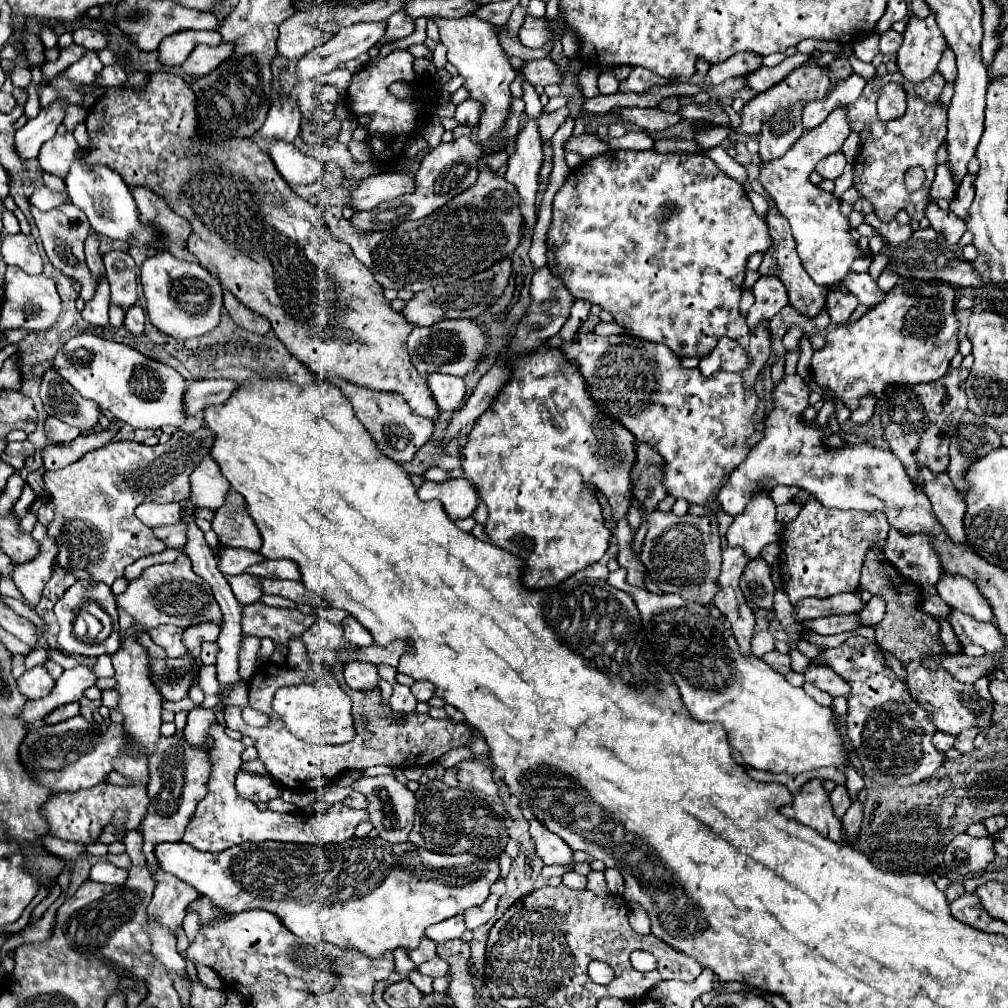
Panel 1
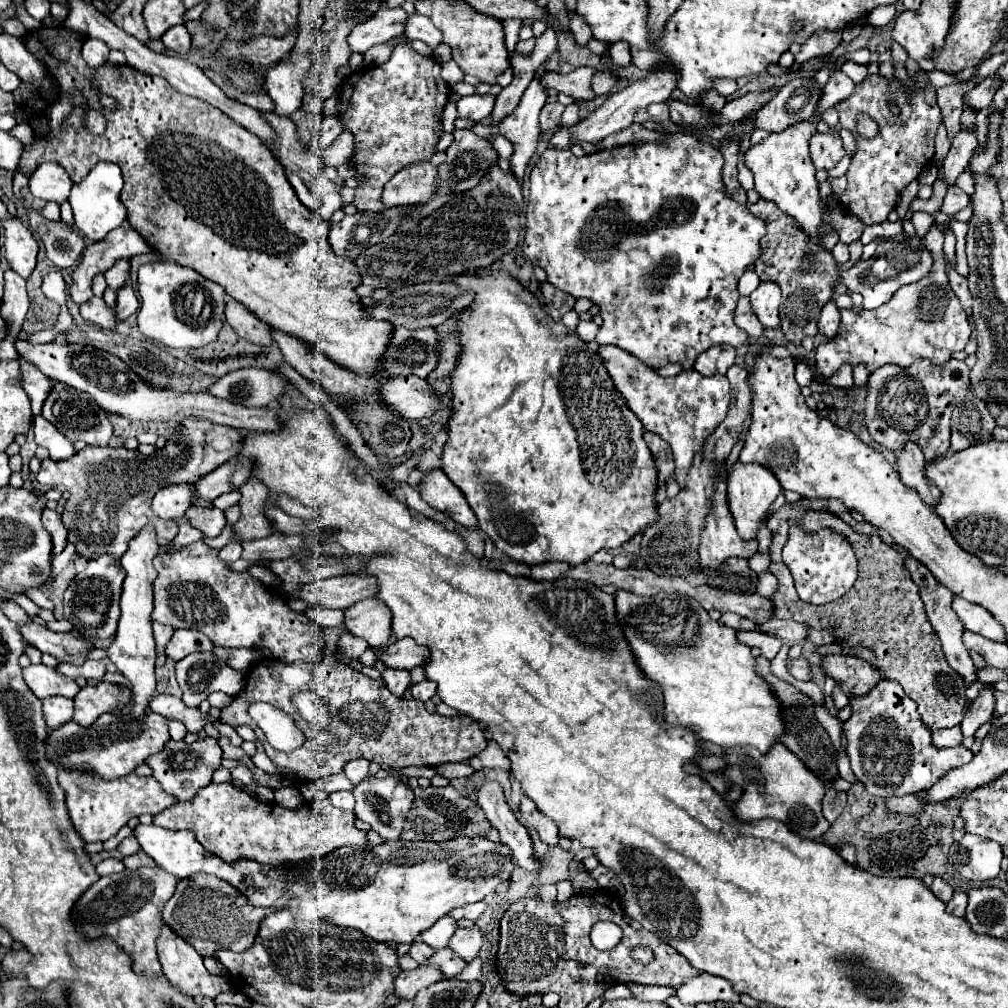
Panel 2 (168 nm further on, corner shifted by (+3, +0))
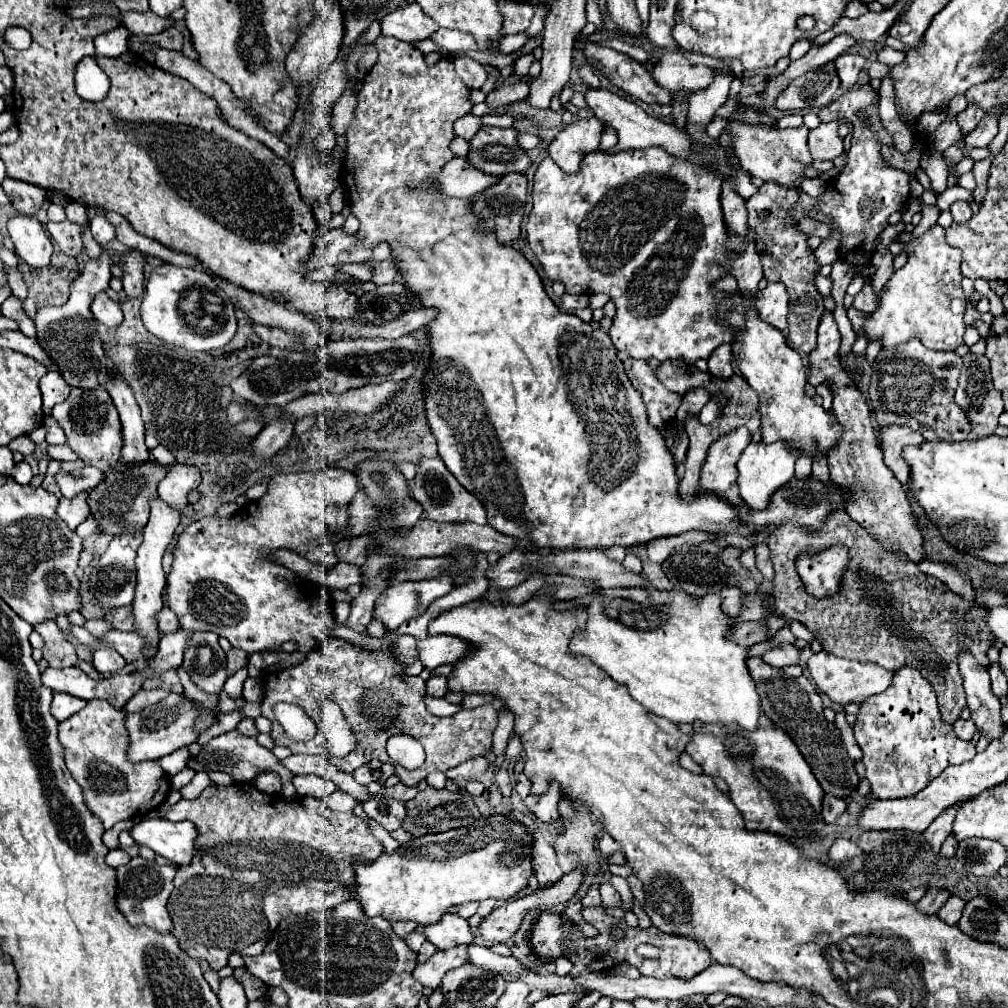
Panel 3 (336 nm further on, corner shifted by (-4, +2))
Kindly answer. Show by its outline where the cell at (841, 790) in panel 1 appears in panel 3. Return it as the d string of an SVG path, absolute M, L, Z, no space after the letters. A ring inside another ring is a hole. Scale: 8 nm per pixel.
M825 795L825 799L823 799L823 821L825 823L833 823L841 813L845 813L845 809L847 809L847 801L845 799Z

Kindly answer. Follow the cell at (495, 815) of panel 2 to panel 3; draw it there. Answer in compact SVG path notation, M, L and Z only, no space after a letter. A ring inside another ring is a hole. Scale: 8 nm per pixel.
M527 829L533 835L533 869L535 869L535 877L539 881L541 887L557 883L563 877L563 871L557 863L557 855L555 849L541 837L539 831Z

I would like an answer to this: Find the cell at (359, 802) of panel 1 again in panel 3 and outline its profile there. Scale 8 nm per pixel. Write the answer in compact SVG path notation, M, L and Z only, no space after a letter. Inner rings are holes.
M337 789L335 793L331 793L331 795L325 799L325 805L327 805L329 809L335 809L335 811L353 811L355 803L357 803L357 801L355 801L349 793L345 793L345 791L341 791L341 789Z

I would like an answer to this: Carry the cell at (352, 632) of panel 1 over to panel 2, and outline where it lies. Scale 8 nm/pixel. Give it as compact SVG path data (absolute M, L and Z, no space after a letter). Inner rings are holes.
M364 599L344 611L344 627L348 633L366 639L370 647L378 647L390 639L390 611L378 601Z

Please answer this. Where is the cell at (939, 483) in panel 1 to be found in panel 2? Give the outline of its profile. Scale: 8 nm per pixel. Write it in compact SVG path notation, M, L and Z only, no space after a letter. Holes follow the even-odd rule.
M908 443L902 453L896 453L896 457L898 457L896 469L900 473L902 483L906 483L906 487L914 487L922 495L922 501L930 509L936 509L940 501L940 489L932 485L926 477L926 461L920 447L914 443Z

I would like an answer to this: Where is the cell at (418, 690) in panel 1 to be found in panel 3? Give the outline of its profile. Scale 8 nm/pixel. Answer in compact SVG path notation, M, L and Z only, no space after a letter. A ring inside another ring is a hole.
M431 675L431 679L427 681L427 695L429 697L443 697L447 691L449 691L447 677L443 677L443 675Z

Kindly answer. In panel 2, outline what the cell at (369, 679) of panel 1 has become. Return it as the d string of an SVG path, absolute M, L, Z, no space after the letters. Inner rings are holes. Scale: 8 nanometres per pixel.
M344 633L338 641L338 653L340 653L340 661L342 665L348 665L350 659L358 659L364 651L368 649L368 643L364 639L358 639L350 633Z

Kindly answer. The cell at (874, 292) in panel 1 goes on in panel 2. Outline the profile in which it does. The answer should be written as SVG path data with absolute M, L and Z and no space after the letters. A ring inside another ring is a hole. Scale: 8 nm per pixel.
M760 199L758 203L750 205L752 215L758 215L766 221L766 235L762 237L762 255L754 263L756 273L762 281L774 281L782 289L782 307L780 307L780 325L788 341L794 345L800 345L806 335L818 333L818 317L820 309L830 301L834 287L840 281L840 269L838 261L832 257L830 251L822 251L822 259L818 259L818 271L814 275L802 273L802 247L806 247L806 235L802 231L798 233L794 227L794 219L788 215L782 215L782 211L776 207L776 203Z

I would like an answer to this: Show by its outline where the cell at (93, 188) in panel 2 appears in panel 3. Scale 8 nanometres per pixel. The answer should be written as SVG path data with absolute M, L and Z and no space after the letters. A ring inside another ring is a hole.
M97 215L97 217L91 221L89 229L91 229L91 233L93 233L93 237L95 237L95 241L97 241L99 245L105 245L105 243L109 243L109 241L115 239L115 229L113 229L113 225L111 225L105 217L101 217L101 215Z

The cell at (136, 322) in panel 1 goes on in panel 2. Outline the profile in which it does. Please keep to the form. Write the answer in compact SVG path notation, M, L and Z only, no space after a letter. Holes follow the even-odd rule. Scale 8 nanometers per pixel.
M122 287L122 291L118 291L118 305L116 305L116 317L118 321L126 321L130 315L134 315L138 311L140 303L132 291L132 287Z

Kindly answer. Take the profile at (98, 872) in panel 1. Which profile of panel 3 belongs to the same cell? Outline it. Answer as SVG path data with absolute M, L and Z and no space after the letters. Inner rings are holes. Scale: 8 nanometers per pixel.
M111 849L109 853L107 853L107 865L111 865L111 867L121 867L121 865L125 865L125 863L129 863L129 855L127 855L127 851L123 851L123 849Z

